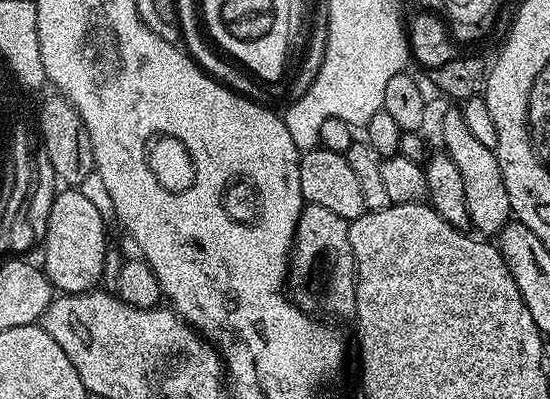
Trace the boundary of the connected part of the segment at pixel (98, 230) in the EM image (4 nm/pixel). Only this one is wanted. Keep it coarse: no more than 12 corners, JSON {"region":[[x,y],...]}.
{"region":[[63,187],[40,267],[59,293],[91,291],[108,267],[102,212]]}

